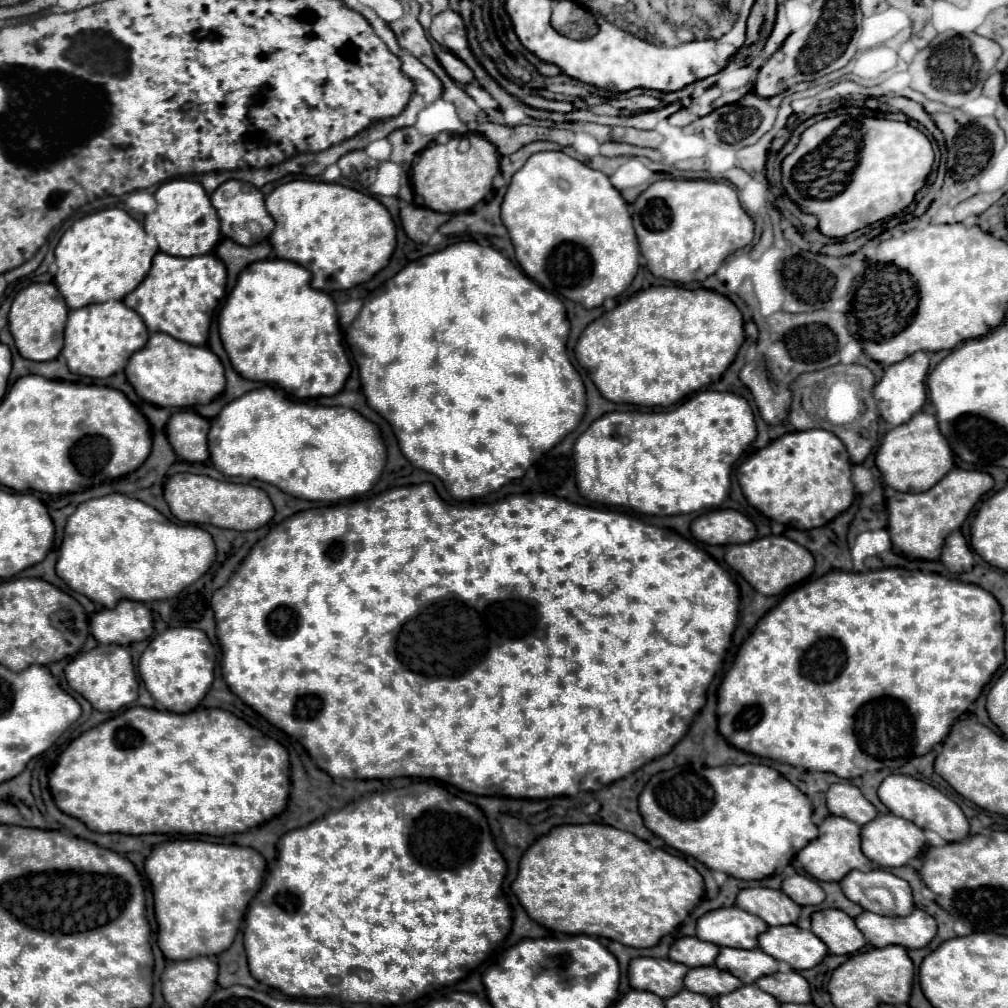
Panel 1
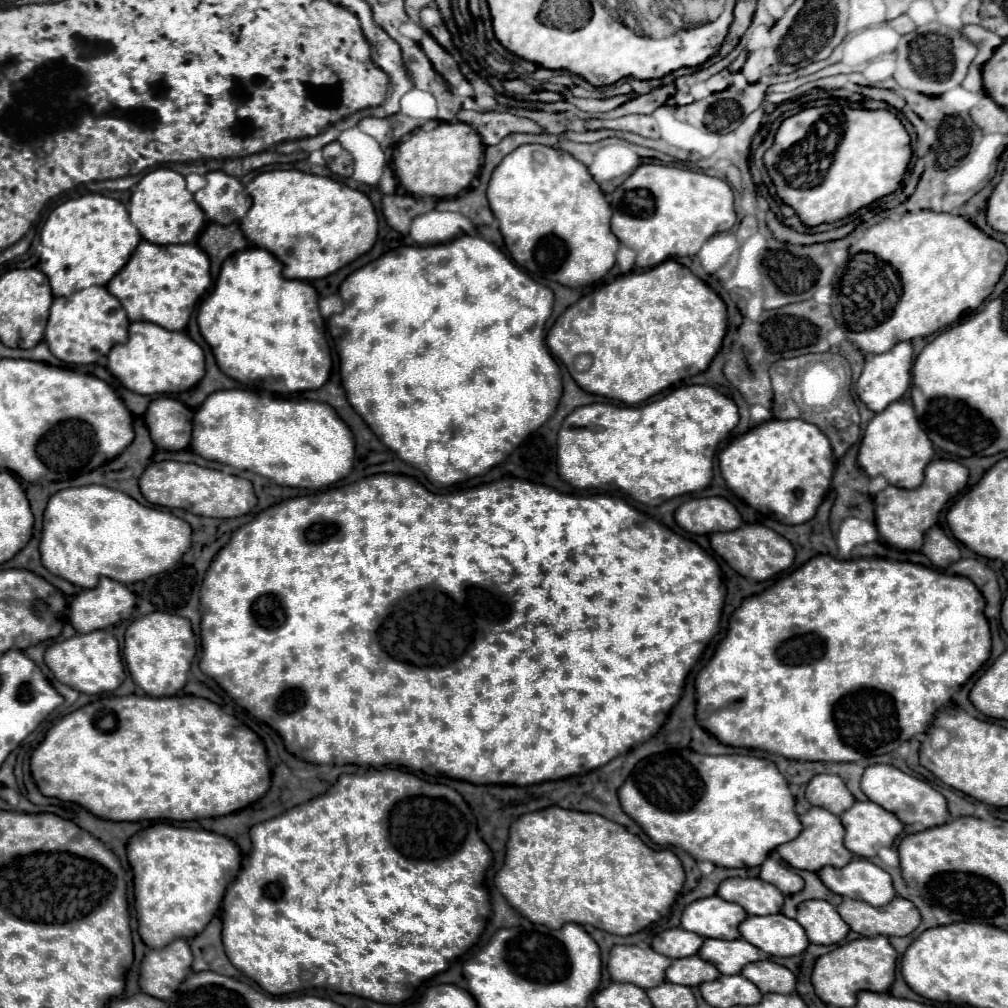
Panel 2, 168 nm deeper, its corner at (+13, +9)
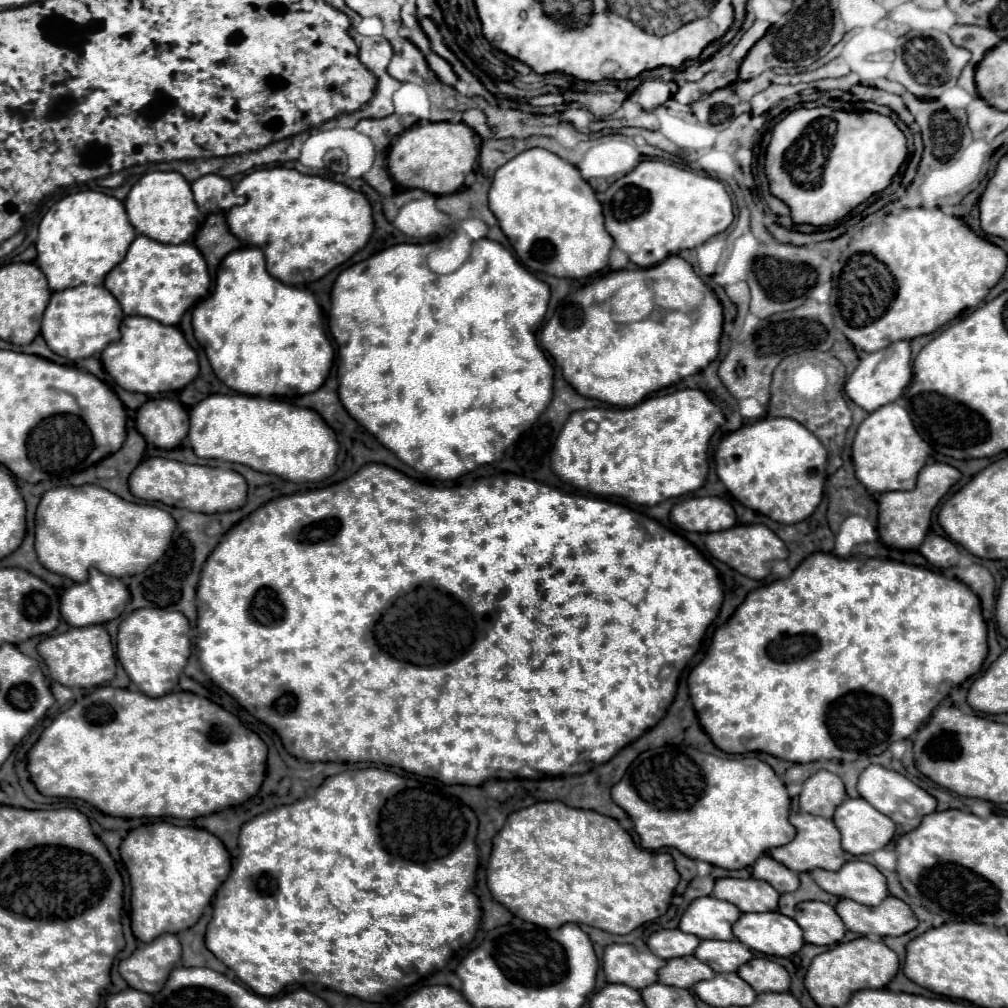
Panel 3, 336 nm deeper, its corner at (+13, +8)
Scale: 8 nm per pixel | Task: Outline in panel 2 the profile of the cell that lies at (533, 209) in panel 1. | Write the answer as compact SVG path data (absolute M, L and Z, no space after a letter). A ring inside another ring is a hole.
M542 144L518 146L518 150L510 152L492 172L488 202L500 224L506 248L516 264L530 276L576 288L598 282L616 262L620 242L610 230L610 204L590 176L588 168L568 152Z

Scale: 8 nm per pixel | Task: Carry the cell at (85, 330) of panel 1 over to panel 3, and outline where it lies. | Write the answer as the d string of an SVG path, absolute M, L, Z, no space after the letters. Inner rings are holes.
M78 285L52 293L42 317L42 337L56 355L66 357L68 361L78 361L102 353L108 343L118 339L122 319L124 313L120 303L114 295L110 295L110 291L106 291L104 285Z

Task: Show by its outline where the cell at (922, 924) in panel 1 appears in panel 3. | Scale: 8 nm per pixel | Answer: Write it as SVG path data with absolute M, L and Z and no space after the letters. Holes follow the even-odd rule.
M888 895L878 907L866 907L852 899L840 899L836 911L846 927L860 935L904 935L918 927L918 919L912 909L892 895Z

